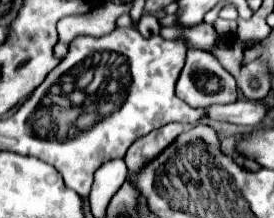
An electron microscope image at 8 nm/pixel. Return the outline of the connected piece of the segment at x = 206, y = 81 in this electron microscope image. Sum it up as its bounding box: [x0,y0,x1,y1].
[177,49,237,107]

